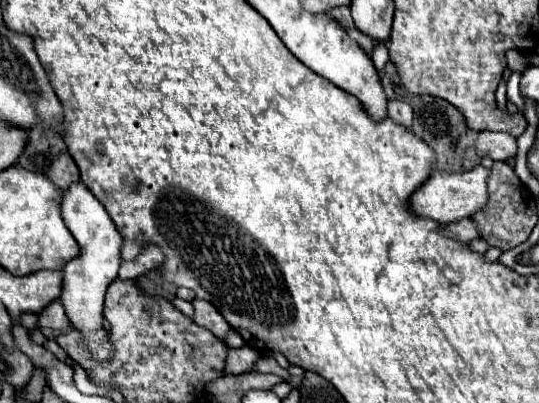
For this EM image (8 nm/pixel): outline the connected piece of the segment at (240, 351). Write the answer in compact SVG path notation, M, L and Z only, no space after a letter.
M227 346L227 366L225 374L243 374L253 368L261 352L254 348L231 348Z

